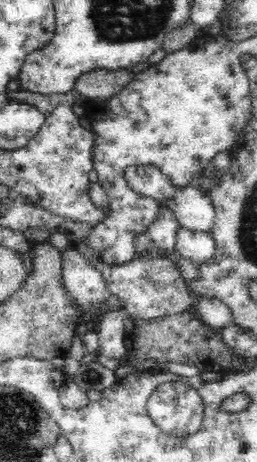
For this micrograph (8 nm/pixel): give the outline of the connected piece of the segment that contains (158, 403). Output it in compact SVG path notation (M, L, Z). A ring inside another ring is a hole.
M186 380L160 382L146 398L146 411L162 433L184 438L200 430L205 402Z

